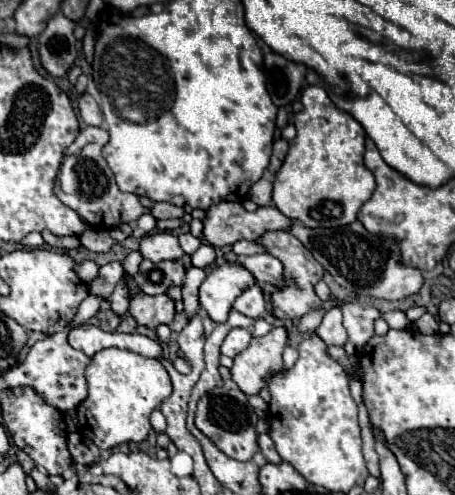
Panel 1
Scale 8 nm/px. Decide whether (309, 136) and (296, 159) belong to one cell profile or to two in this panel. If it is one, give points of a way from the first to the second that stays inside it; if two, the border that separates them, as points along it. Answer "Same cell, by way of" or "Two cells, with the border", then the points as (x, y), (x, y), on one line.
Same cell, by way of (303, 141)

